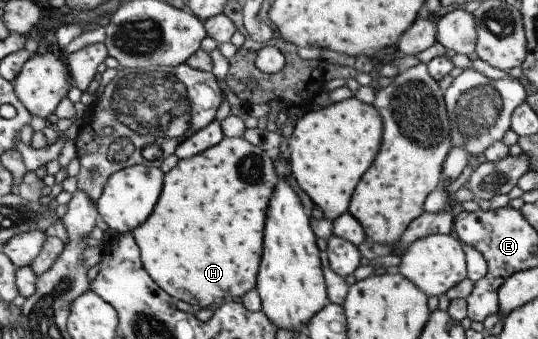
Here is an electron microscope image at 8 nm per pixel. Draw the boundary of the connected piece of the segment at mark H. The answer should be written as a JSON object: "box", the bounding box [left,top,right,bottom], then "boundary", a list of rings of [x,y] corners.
{"box":[131,137,278,308],"boundary":[[[223,137],[215,146],[210,146],[191,158],[179,159],[175,166],[163,175],[162,187],[157,202],[152,208],[151,214],[144,220],[139,228],[131,232],[132,237],[139,247],[140,261],[145,272],[153,279],[153,282],[161,287],[174,300],[183,300],[187,304],[197,304],[199,308],[207,308],[215,304],[215,300],[229,301],[241,298],[246,292],[254,288],[259,261],[262,257],[263,227],[265,224],[265,213],[268,208],[269,199],[272,197],[278,174],[274,162],[267,156],[264,150],[249,144],[241,137]]]}

